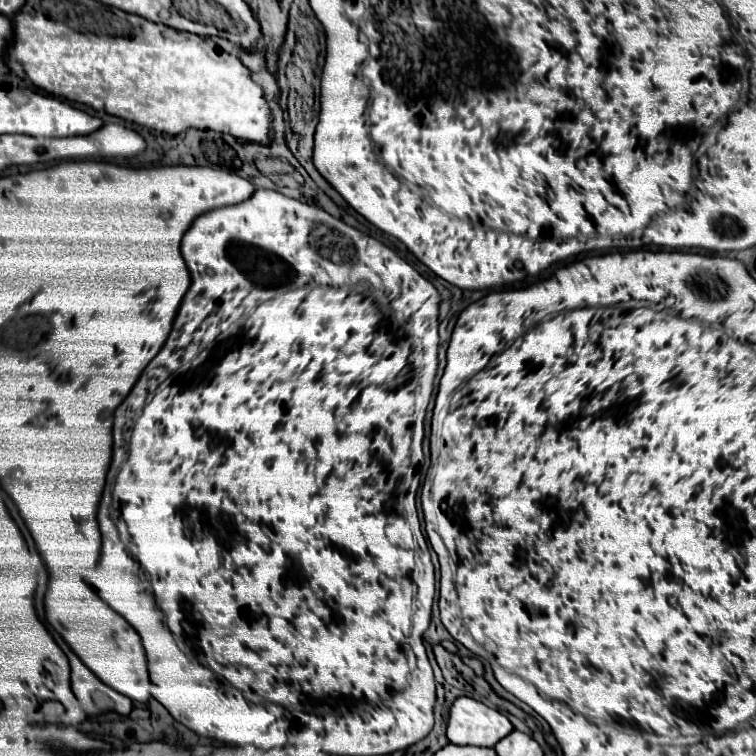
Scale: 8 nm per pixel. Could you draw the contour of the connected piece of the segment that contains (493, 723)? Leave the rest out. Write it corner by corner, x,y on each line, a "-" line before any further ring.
459,697
451,707
451,717
447,723
449,743
495,747
495,743
511,731
513,725
503,713
471,697

